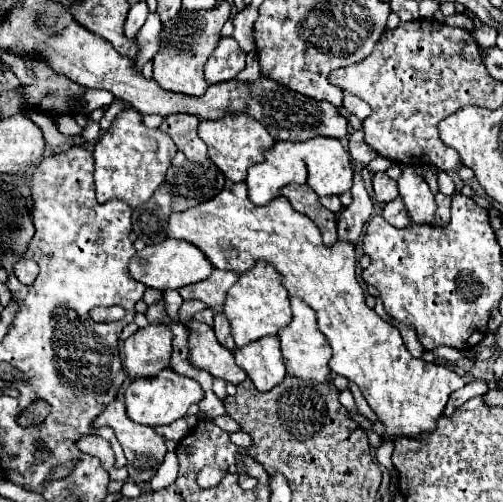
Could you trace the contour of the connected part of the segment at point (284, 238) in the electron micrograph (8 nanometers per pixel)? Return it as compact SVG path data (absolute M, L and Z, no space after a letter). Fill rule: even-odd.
M227 182L225 190L217 194L215 198L207 200L205 204L199 204L187 212L171 214L169 218L169 238L187 240L211 260L215 268L221 270L237 270L247 272L255 266L255 262L265 260L273 264L281 274L283 282L287 286L289 296L301 298L307 306L311 306L317 314L317 326L327 336L333 356L329 360L329 368L335 374L345 376L349 382L355 382L359 390L363 392L365 400L373 408L373 412L379 416L379 420L385 424L387 434L395 438L397 434L403 436L419 436L423 432L431 432L435 428L435 420L443 414L443 408L449 400L449 394L457 388L465 386L465 380L449 370L447 366L425 362L421 358L411 356L407 346L403 344L403 338L399 330L385 322L373 308L365 304L365 292L355 280L355 268L357 268L357 256L355 247L349 242L335 242L333 246L325 246L321 240L321 232L317 224L307 218L305 214L293 210L291 202L287 198L279 196L271 200L267 206L255 206L247 196L247 184L239 182Z

